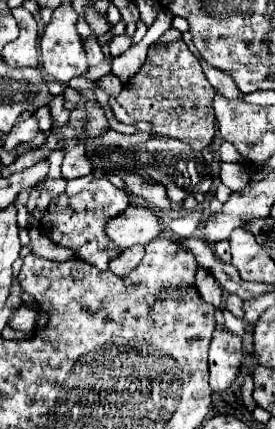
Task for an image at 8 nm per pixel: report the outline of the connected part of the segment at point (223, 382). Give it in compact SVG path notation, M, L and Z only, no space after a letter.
M216 327L210 343L210 387L214 393L226 391L238 377L242 365L242 339Z

